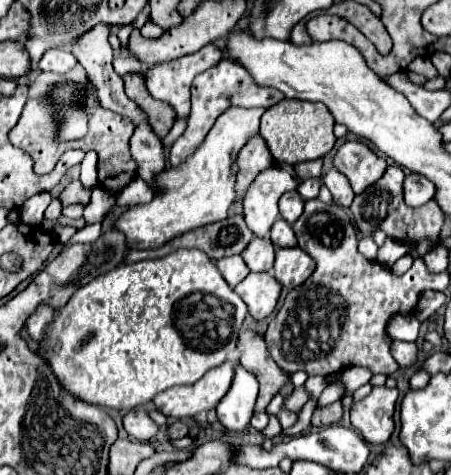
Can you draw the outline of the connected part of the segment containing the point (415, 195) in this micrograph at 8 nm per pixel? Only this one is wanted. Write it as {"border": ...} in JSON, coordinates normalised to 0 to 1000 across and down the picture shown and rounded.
{"border":[[[909,364],[896,377],[896,423],[909,436],[931,436],[949,427],[962,415],[962,389],[945,377],[931,373],[927,364]]]}

